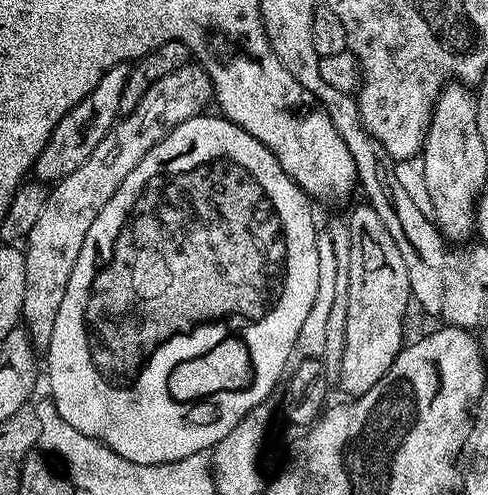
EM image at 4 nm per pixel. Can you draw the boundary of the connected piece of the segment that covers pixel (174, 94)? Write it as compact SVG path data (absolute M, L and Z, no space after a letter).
M189 62L186 66L182 66L182 70L174 70L174 74L154 82L154 86L146 90L142 102L138 102L138 106L134 106L132 112L121 115L106 134L106 138L102 138L102 142L94 146L94 154L90 154L90 158L86 158L86 162L82 162L82 166L78 166L74 174L66 174L66 178L55 181L51 185L46 206L42 206L42 214L38 222L34 222L34 230L30 230L30 234L26 237L28 248L23 249L26 262L26 294L22 298L24 311L22 324L28 329L33 345L47 345L50 334L54 334L54 318L58 318L58 306L62 306L62 298L66 298L66 282L70 282L70 274L74 274L74 262L78 262L82 242L86 242L86 234L90 226L94 226L94 218L98 218L102 206L106 206L106 202L114 198L126 174L130 174L130 170L134 170L134 166L142 162L142 158L155 144L162 142L162 138L170 135L182 122L201 115L207 109L204 107L207 104L211 105L213 100L210 78L199 63Z

